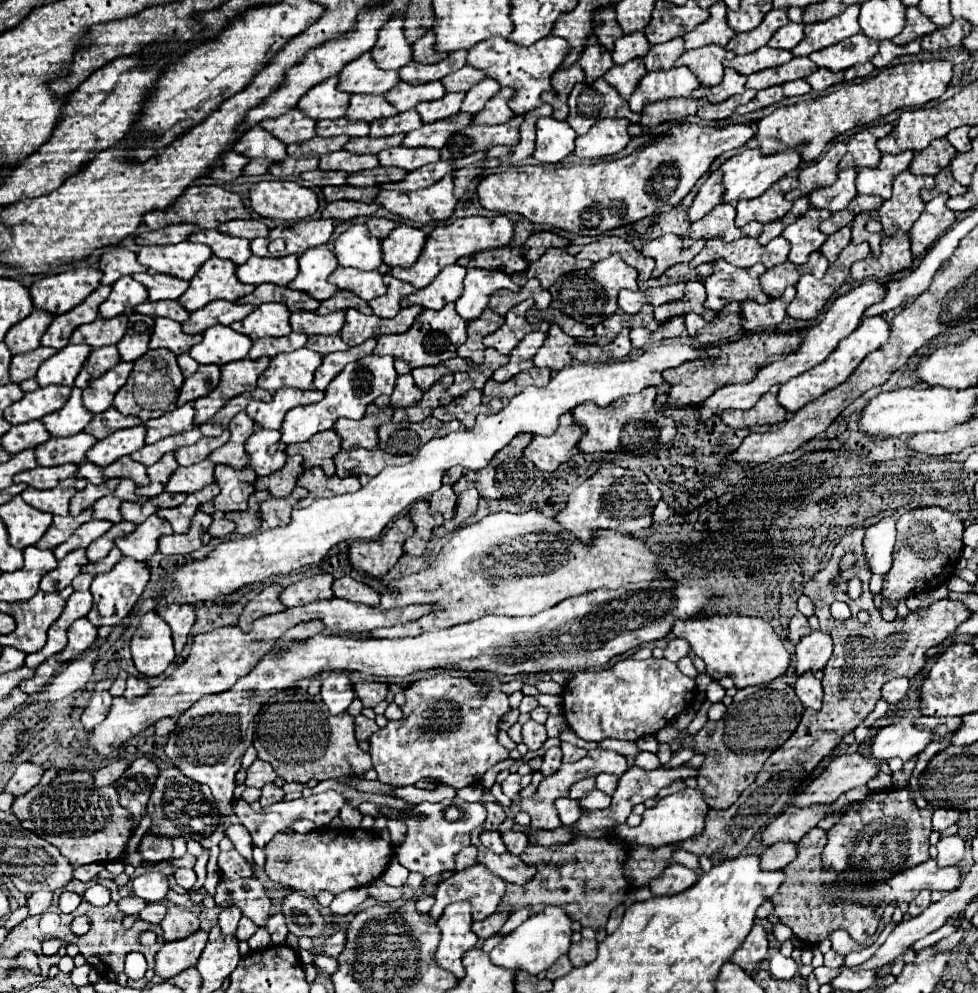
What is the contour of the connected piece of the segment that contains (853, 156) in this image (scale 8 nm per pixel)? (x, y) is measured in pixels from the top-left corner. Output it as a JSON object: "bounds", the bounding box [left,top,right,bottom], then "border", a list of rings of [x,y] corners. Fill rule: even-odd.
{"bounds":[839,124,893,168],"border":[[[879,124],[879,126],[869,126],[861,132],[857,132],[849,144],[847,144],[847,154],[841,158],[839,168],[873,168],[881,160],[881,152],[877,150],[877,140],[885,138],[893,130],[891,124]]]}

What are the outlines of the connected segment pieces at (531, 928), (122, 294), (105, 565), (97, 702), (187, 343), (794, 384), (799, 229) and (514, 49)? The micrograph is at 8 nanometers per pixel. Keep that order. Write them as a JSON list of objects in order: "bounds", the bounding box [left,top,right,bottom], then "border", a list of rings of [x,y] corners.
[{"bounds":[489,908,571,976],"border":[[[545,908],[543,914],[533,914],[529,920],[525,920],[515,932],[505,936],[501,944],[497,944],[491,952],[489,958],[493,964],[507,968],[507,970],[523,970],[531,976],[537,976],[539,972],[547,970],[559,956],[569,952],[571,946],[571,922],[561,908]]]},{"bounds":[99,276,147,318],"border":[[[131,276],[119,278],[109,298],[99,306],[99,314],[103,318],[115,318],[117,314],[131,314],[133,308],[147,300],[147,288],[139,282],[135,282]]]},{"bounds":[95,546,123,572],"border":[[[113,546],[111,552],[109,552],[103,560],[99,560],[99,562],[95,564],[95,570],[97,570],[97,572],[109,572],[109,570],[111,570],[111,568],[121,560],[121,558],[123,558],[121,550],[119,550],[117,546]]]},{"bounds":[81,680,111,732],"border":[[[101,680],[97,682],[95,686],[95,692],[93,692],[93,698],[89,702],[89,706],[85,708],[83,716],[81,716],[81,722],[85,726],[87,732],[91,732],[97,724],[101,724],[105,720],[105,716],[109,714],[109,708],[111,708],[111,694],[109,694],[109,688],[111,688],[111,680]]]},{"bounds":[149,318,203,356],"border":[[[155,318],[155,330],[151,334],[151,342],[149,348],[167,348],[171,350],[175,356],[189,352],[195,344],[199,344],[203,340],[201,334],[189,336],[181,330],[181,324],[177,324],[175,320],[169,318]]]},{"bounds":[777,316,891,412],"border":[[[873,316],[873,318],[863,320],[861,326],[859,326],[849,338],[845,338],[845,340],[839,342],[839,346],[829,354],[829,358],[827,358],[825,362],[821,362],[819,366],[815,366],[815,368],[803,372],[801,376],[791,378],[789,382],[785,382],[785,384],[781,386],[781,390],[779,390],[779,396],[777,396],[777,398],[779,398],[779,404],[781,404],[787,412],[797,412],[797,410],[801,410],[805,404],[809,404],[809,402],[813,402],[815,398],[819,398],[819,396],[823,396],[825,392],[829,392],[831,388],[843,384],[843,382],[853,374],[853,370],[863,362],[863,358],[865,358],[869,352],[881,348],[881,346],[887,342],[889,330],[891,330],[891,326],[889,326],[881,316]]]},{"bounds":[783,208,831,266],"border":[[[809,208],[801,218],[797,218],[793,224],[789,224],[783,230],[783,236],[789,240],[791,244],[791,252],[789,252],[789,262],[801,266],[807,262],[809,254],[819,250],[823,246],[823,242],[827,240],[827,236],[819,230],[819,224],[823,220],[827,220],[831,214],[827,210],[817,210],[817,208]]]},{"bounds":[467,36,567,114],"border":[[[545,36],[541,42],[535,42],[531,46],[519,46],[505,38],[493,38],[485,40],[483,44],[477,44],[477,48],[471,48],[467,56],[467,64],[473,68],[481,68],[489,78],[497,80],[501,86],[509,86],[515,90],[515,96],[509,102],[509,108],[513,114],[525,114],[537,106],[541,106],[541,94],[551,90],[551,74],[561,66],[563,58],[567,56],[567,42],[557,36]]]}]

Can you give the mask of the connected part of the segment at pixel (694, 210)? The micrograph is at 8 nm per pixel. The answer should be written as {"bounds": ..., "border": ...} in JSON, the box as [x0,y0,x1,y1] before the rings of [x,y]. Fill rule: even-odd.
{"bounds":[687,170,721,222],"border":[[[721,170],[711,172],[711,176],[705,180],[705,184],[699,188],[693,204],[687,210],[689,222],[701,220],[713,206],[721,204]]]}

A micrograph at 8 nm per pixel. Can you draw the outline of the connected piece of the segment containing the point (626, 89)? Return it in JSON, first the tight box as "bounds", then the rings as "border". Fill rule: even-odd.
{"bounds":[603,60,645,100],"border":[[[631,60],[629,64],[623,66],[613,66],[603,78],[623,96],[623,100],[629,100],[633,90],[637,88],[641,76],[645,76],[645,64],[643,60]]]}

